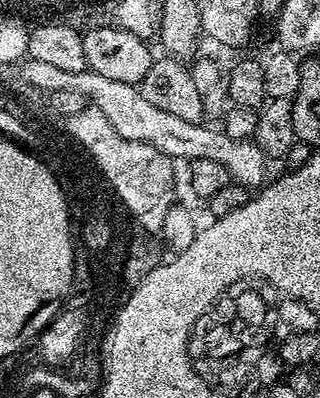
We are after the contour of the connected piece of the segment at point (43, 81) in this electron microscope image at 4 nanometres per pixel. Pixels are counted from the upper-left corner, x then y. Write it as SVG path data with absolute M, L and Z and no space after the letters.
M34 58L22 61L19 69L21 69L21 78L27 85L42 90L46 95L57 92L59 88L67 88L69 92L79 92L98 110L101 110L103 116L107 116L107 120L111 120L111 128L115 128L115 132L119 132L119 136L123 136L127 140L139 140L151 144L155 148L159 148L159 152L163 152L168 158L174 160L180 160L180 158L215 160L215 164L223 164L223 168L227 168L230 179L239 186L257 188L266 181L265 165L267 165L267 159L265 153L257 147L256 142L235 140L231 136L227 136L224 129L212 130L211 127L205 126L209 124L179 120L179 116L171 116L171 112L163 112L163 108L155 108L155 104L151 104L151 100L147 100L147 96L143 96L137 86L122 84L119 80L110 80L108 76L99 76L99 72L88 68L79 72L62 72L60 68L54 68L51 64L46 64L44 60L35 60Z

